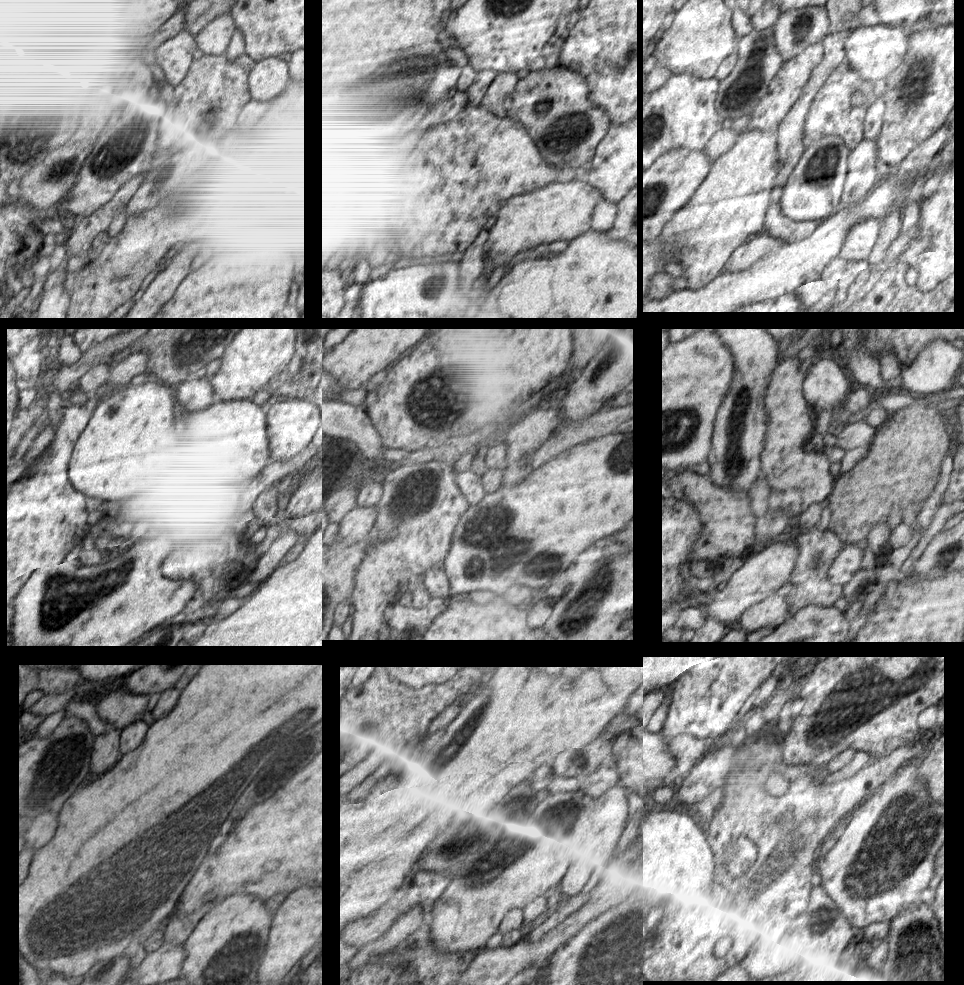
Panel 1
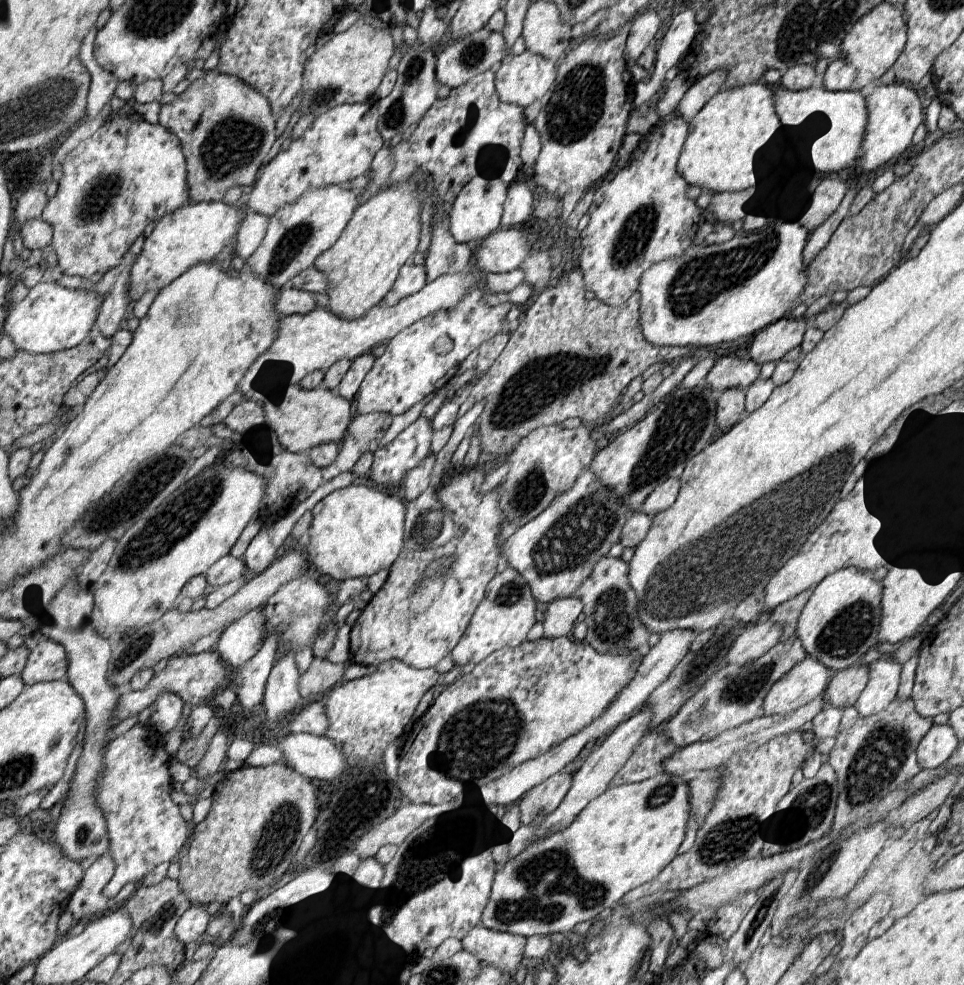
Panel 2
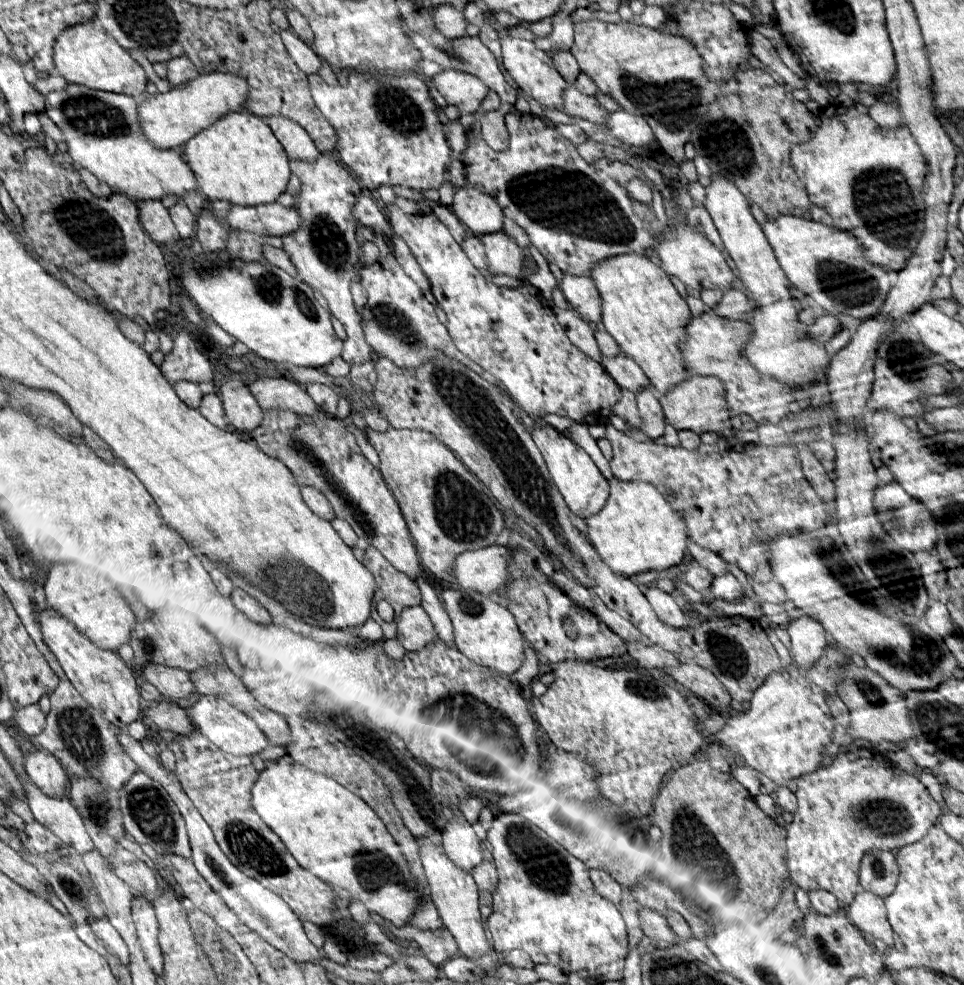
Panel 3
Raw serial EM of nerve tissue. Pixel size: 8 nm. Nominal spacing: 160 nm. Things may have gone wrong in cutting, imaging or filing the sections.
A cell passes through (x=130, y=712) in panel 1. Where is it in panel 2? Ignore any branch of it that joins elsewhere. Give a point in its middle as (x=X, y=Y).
(x=728, y=372)

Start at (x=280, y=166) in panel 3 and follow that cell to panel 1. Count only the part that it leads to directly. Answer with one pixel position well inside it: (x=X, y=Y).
(x=129, y=444)

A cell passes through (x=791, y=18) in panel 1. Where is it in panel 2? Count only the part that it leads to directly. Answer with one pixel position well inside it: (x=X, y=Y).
(x=461, y=60)

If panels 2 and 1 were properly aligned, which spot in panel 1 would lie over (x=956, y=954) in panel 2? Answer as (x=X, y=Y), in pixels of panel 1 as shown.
(x=275, y=287)

